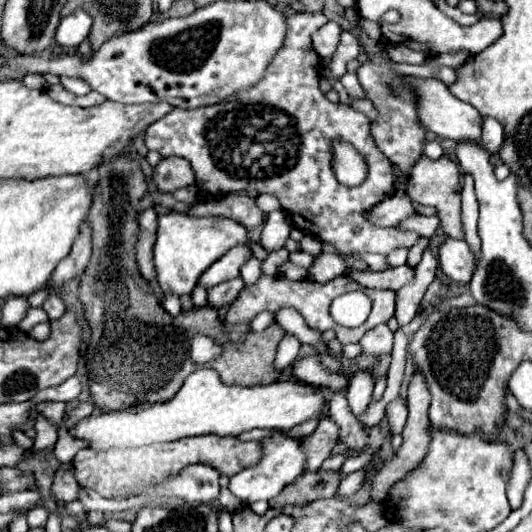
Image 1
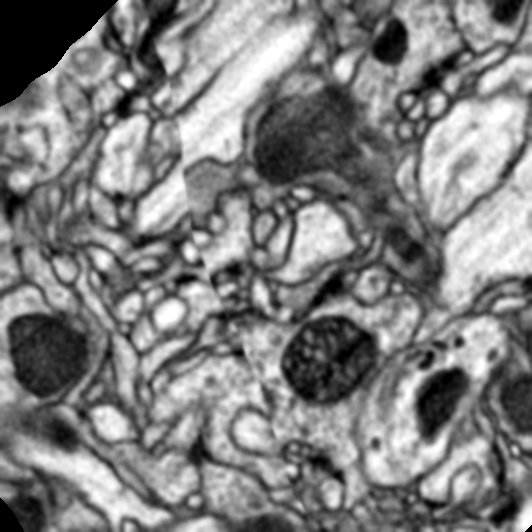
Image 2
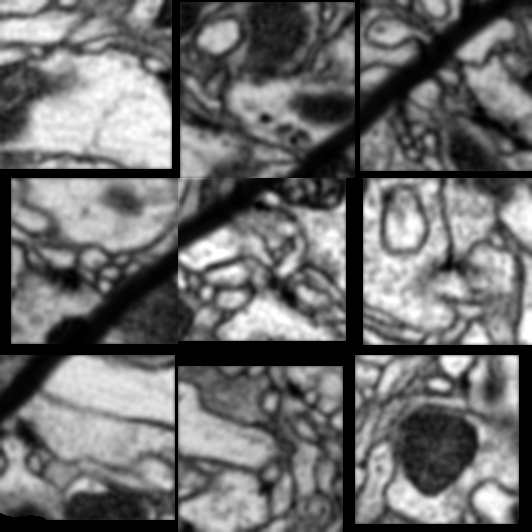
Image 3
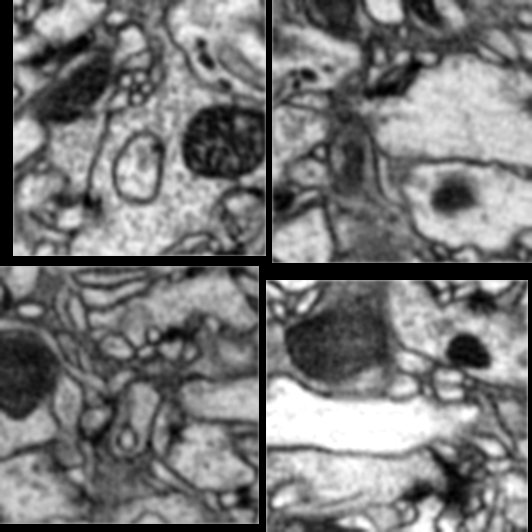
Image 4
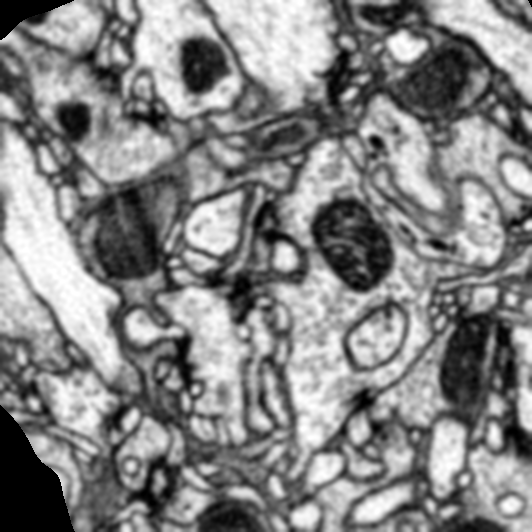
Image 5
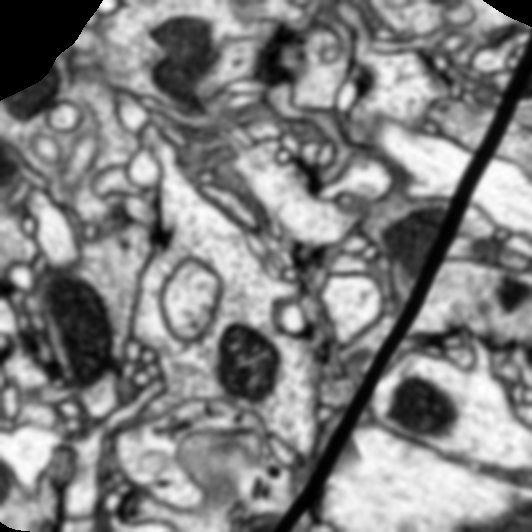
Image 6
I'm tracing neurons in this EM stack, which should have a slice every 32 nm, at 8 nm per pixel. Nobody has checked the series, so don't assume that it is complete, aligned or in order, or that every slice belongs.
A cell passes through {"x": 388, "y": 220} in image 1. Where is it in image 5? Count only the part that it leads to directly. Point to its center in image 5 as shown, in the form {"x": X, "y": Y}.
{"x": 359, "y": 432}

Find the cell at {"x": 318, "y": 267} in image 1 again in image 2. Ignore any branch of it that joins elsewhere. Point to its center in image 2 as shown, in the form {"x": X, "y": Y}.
{"x": 209, "y": 335}

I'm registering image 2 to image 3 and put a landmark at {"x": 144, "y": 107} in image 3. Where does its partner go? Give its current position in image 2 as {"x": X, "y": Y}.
{"x": 515, "y": 249}

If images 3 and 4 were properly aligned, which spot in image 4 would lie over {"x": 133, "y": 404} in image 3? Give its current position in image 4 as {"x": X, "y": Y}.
{"x": 327, "y": 435}

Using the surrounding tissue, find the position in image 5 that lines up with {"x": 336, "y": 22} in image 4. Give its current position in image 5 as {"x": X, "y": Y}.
{"x": 412, "y": 96}

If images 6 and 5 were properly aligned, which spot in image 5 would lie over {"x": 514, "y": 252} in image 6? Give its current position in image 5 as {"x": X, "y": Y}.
{"x": 56, "y": 156}

